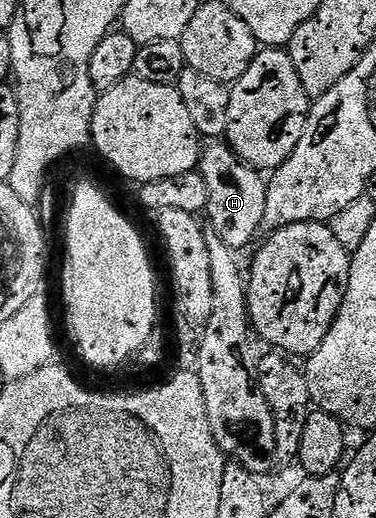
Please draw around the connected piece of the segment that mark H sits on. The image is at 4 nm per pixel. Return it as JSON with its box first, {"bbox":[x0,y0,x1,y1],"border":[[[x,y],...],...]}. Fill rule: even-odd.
{"bbox":[199,141,266,248],"border":[[[225,141],[204,144],[199,155],[199,172],[206,183],[207,216],[213,226],[212,234],[229,248],[247,246],[256,237],[257,230],[262,230],[265,221],[266,180],[249,164],[243,163]]]}

